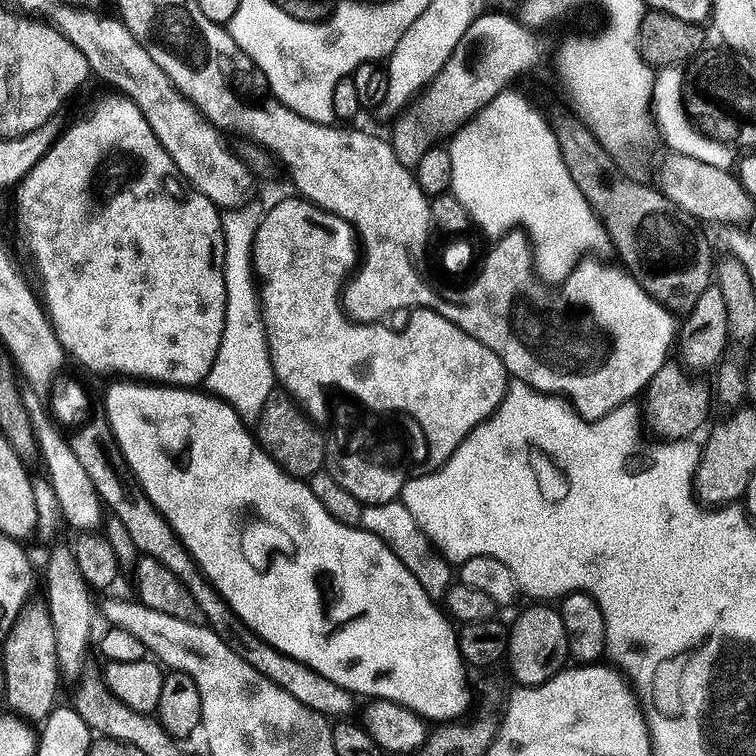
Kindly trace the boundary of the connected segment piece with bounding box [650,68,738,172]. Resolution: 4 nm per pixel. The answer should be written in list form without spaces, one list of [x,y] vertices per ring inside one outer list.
[[[670,68],[659,69],[656,85],[652,91],[651,115],[654,117],[655,127],[658,129],[658,136],[668,143],[669,153],[695,158],[698,162],[703,162],[705,166],[718,166],[718,170],[732,172],[737,167],[738,156],[733,145],[726,144],[700,131],[696,127],[693,119],[688,114],[686,107],[686,97],[684,95],[684,72]]]

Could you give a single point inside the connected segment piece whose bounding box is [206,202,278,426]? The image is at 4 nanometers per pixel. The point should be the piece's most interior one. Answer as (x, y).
(243, 375)

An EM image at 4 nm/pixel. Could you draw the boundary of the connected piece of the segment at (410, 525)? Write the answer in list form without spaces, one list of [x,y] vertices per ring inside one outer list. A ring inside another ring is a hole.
[[[404,503],[365,508],[362,514],[362,528],[363,531],[377,536],[398,557],[402,566],[406,566],[406,570],[410,570],[410,574],[418,578],[422,590],[426,590],[426,594],[430,594],[433,600],[440,602],[447,597],[454,583],[453,565],[444,559],[440,549],[429,540],[422,526],[418,526],[414,514],[406,510]]]

